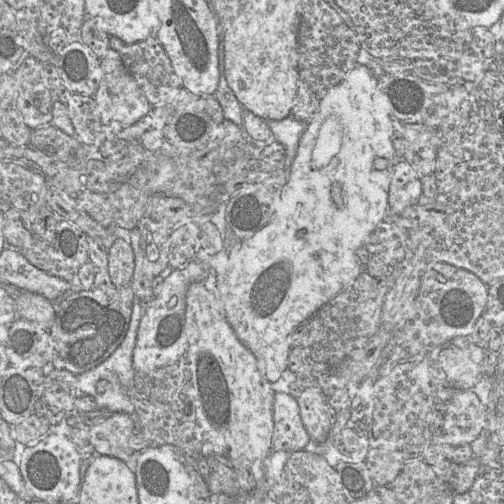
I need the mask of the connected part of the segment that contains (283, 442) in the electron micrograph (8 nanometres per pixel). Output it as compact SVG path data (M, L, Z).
M275 393L273 420L271 452L281 450L290 453L312 446L311 438L301 420L297 399L290 393Z

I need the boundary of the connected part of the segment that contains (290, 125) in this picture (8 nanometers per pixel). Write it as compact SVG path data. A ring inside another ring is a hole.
M291 114L281 120L268 121L273 138L283 145L286 152L284 171L287 173L287 180L306 123L296 119Z

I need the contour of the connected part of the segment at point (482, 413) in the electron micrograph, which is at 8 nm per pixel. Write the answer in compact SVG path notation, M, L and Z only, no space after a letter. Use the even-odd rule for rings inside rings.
M457 390L444 412L442 435L452 446L470 444L485 432L486 407L473 390Z

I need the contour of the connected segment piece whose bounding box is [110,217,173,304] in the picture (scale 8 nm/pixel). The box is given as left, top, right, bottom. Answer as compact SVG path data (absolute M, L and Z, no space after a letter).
M142 218L138 224L131 230L126 230L119 226L114 226L110 229L111 234L117 238L123 238L127 240L134 251L135 255L135 269L130 283L135 297L143 301L144 304L148 304L149 300L154 300L155 295L153 292L153 282L161 272L169 266L168 254L169 254L169 238L173 228L168 228L163 223L150 218Z

